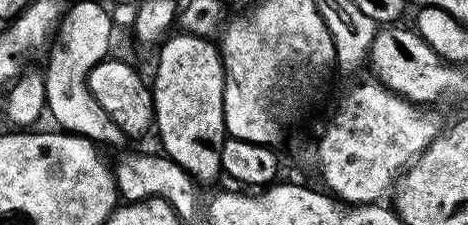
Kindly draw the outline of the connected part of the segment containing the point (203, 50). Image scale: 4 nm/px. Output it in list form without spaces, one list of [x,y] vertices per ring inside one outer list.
[[[182,32],[166,37],[160,45],[155,76],[151,78],[155,132],[161,135],[164,155],[174,160],[185,171],[186,177],[209,184],[221,172],[221,147],[227,141],[223,118],[223,90],[225,72],[218,45],[208,37]]]

